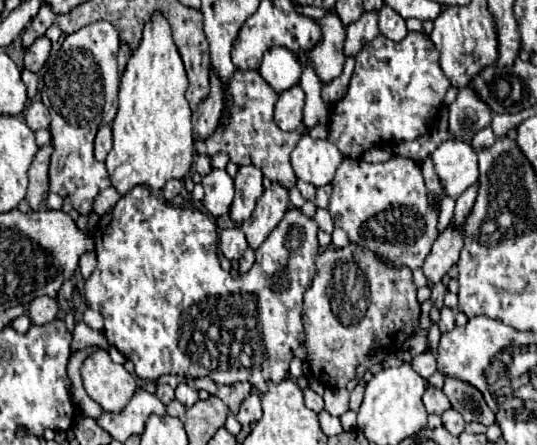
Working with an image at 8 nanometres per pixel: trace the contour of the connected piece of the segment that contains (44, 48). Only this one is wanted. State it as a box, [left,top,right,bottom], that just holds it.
[25,36,51,72]

